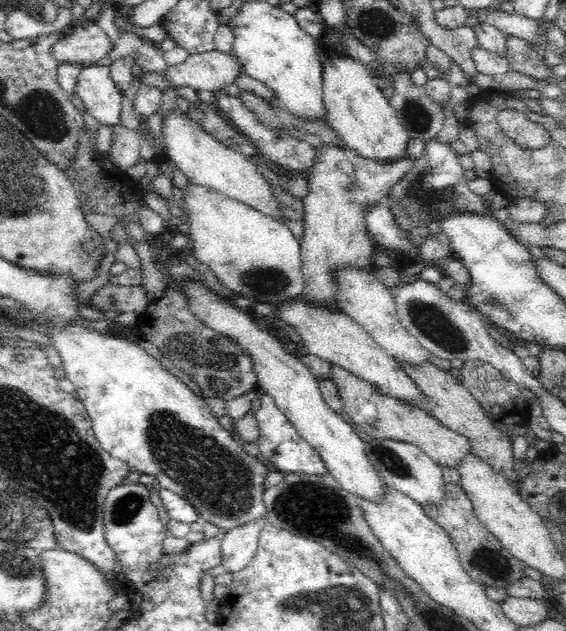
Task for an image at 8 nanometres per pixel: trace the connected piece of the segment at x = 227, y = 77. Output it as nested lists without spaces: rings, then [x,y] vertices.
[[[214,49],[210,52],[191,54],[179,64],[167,65],[166,72],[142,70],[136,81],[140,82],[140,85],[154,86],[161,92],[181,87],[192,87],[196,91],[218,91],[233,84],[236,78],[242,74],[242,70],[240,59],[236,58],[236,55],[232,52],[225,53]]]

